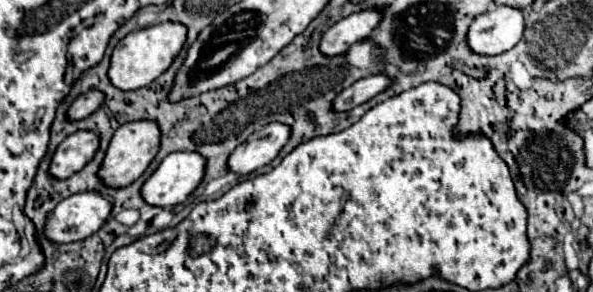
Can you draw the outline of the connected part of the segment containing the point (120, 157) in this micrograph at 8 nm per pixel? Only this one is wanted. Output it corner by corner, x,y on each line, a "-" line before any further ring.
136,120
136,122
126,122
116,130
116,134
110,140
106,158
100,166
100,178
114,188
124,188
132,184
136,178
144,174
144,170
150,166
154,156
160,150
160,128
154,120

